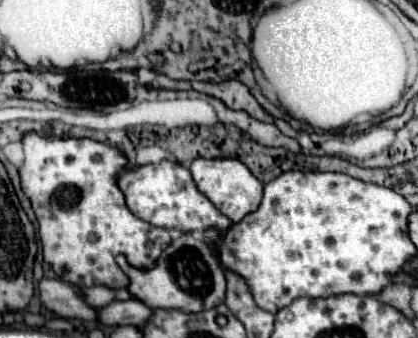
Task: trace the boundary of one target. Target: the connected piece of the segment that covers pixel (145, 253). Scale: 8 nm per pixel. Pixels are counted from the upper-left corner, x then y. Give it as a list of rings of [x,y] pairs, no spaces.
[[[26,132],[22,144],[22,190],[38,220],[44,260],[56,276],[80,290],[90,286],[126,288],[130,280],[116,264],[118,254],[124,254],[130,266],[140,270],[154,268],[158,254],[170,244],[170,234],[166,228],[156,228],[128,210],[118,188],[118,178],[126,172],[128,164],[122,150],[92,138],[56,138],[34,132]]]

